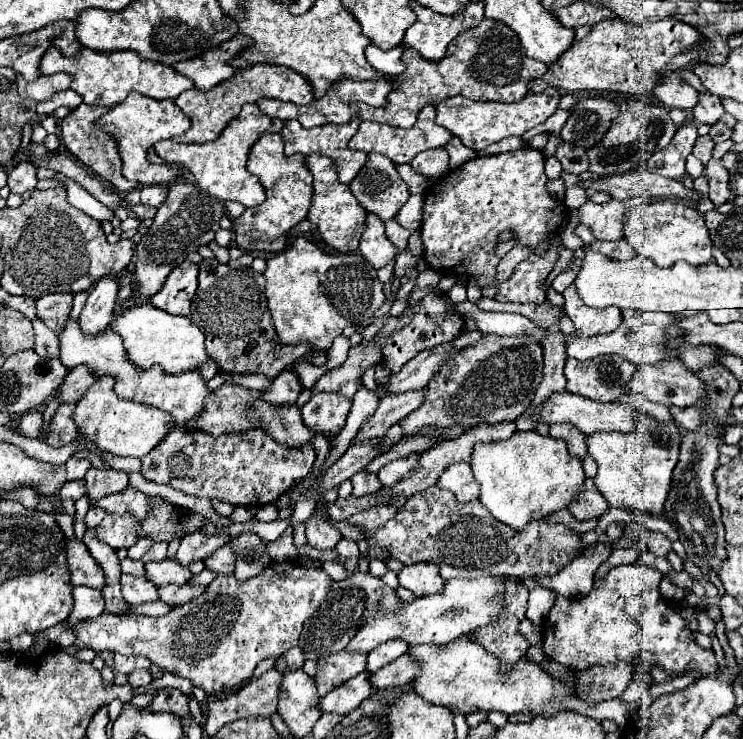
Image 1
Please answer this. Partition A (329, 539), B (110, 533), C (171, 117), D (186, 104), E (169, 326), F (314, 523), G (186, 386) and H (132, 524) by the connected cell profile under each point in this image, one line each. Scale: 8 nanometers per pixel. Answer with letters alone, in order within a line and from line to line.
A F
B H
C
D
E
G

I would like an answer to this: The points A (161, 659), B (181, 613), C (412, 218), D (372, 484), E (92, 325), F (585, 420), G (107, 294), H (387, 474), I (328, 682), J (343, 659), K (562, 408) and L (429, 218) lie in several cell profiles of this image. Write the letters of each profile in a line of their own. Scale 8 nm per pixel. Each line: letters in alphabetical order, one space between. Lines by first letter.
A B
C
D
E G
F K
H
I J
L

